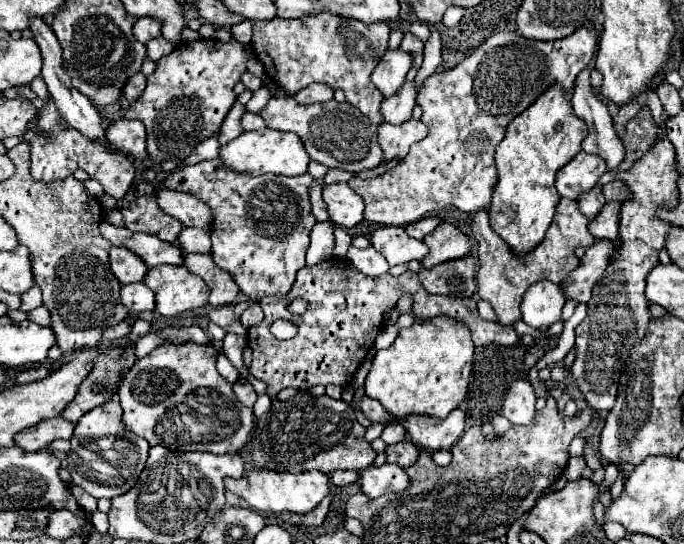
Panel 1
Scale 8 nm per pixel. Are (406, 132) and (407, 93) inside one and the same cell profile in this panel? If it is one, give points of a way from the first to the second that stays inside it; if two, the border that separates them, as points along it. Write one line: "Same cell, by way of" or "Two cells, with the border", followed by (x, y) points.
Two cells, with the border (382, 122), (392, 123), (393, 125), (401, 125), (401, 123), (406, 123), (407, 121), (409, 121), (409, 119), (412, 119)

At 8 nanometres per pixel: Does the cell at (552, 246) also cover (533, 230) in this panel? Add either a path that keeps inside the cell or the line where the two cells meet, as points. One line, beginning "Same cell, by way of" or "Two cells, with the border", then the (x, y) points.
Two cells, with the border (521, 256), (527, 256), (529, 253), (532, 253), (533, 249), (544, 241), (545, 233), (547, 233), (547, 229), (552, 225), (555, 212)

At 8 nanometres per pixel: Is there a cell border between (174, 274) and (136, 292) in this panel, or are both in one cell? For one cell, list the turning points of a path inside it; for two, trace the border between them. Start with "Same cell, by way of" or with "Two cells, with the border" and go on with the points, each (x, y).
Two cells, with the border (143, 282), (149, 286), (149, 289), (153, 290), (153, 293), (155, 293), (156, 307), (154, 312)

